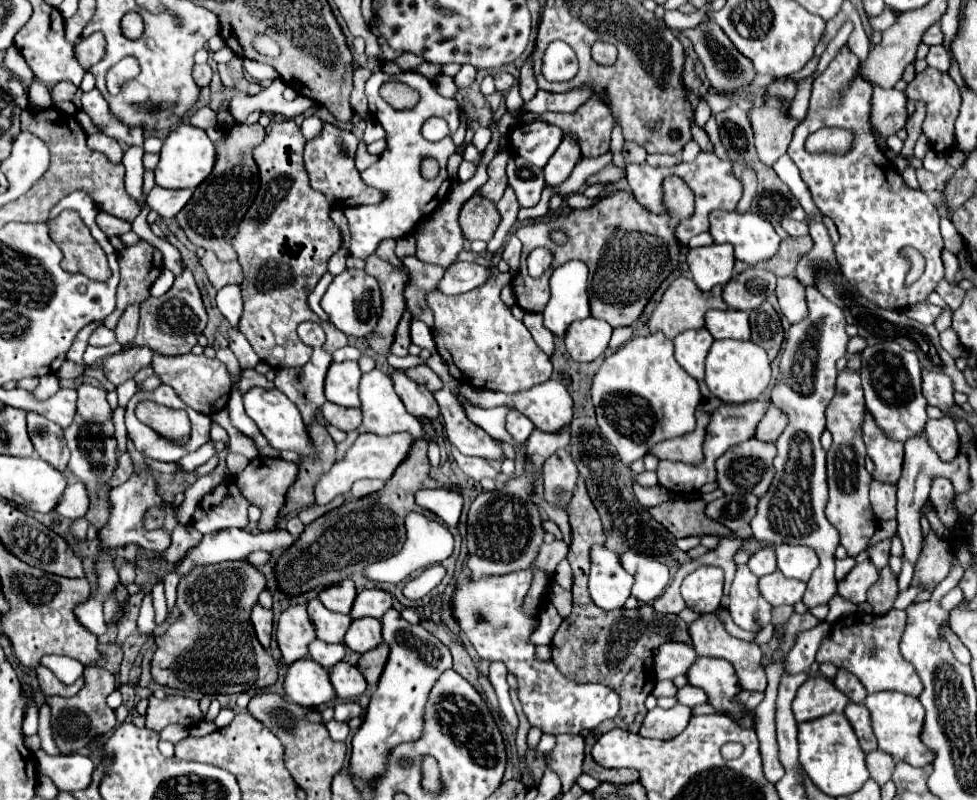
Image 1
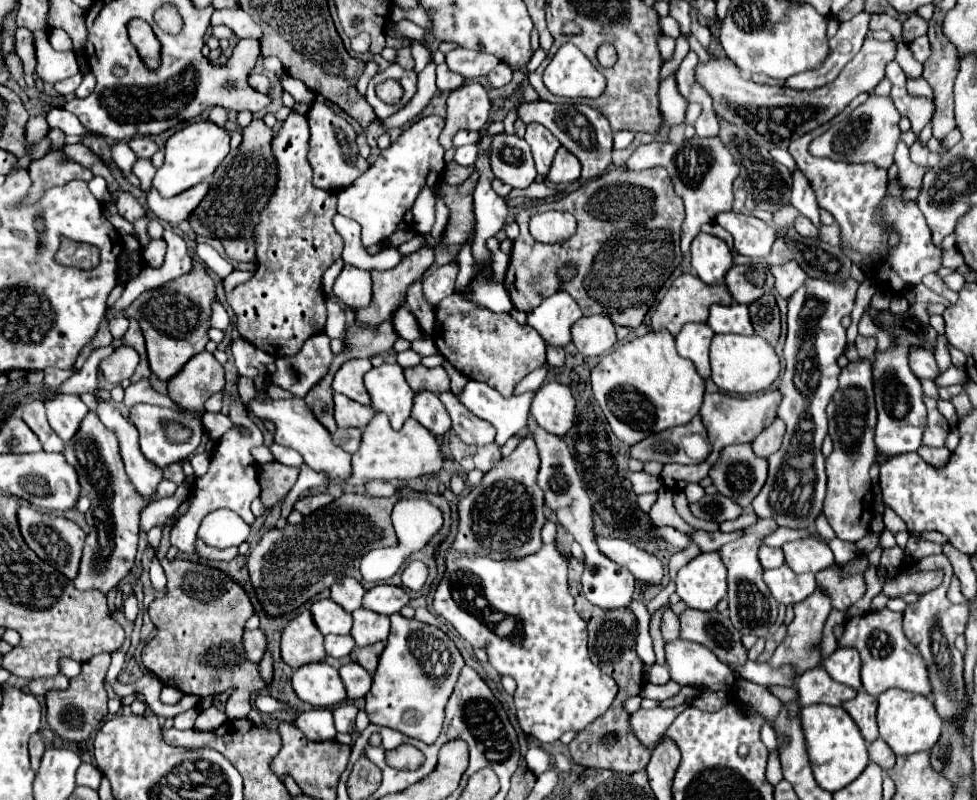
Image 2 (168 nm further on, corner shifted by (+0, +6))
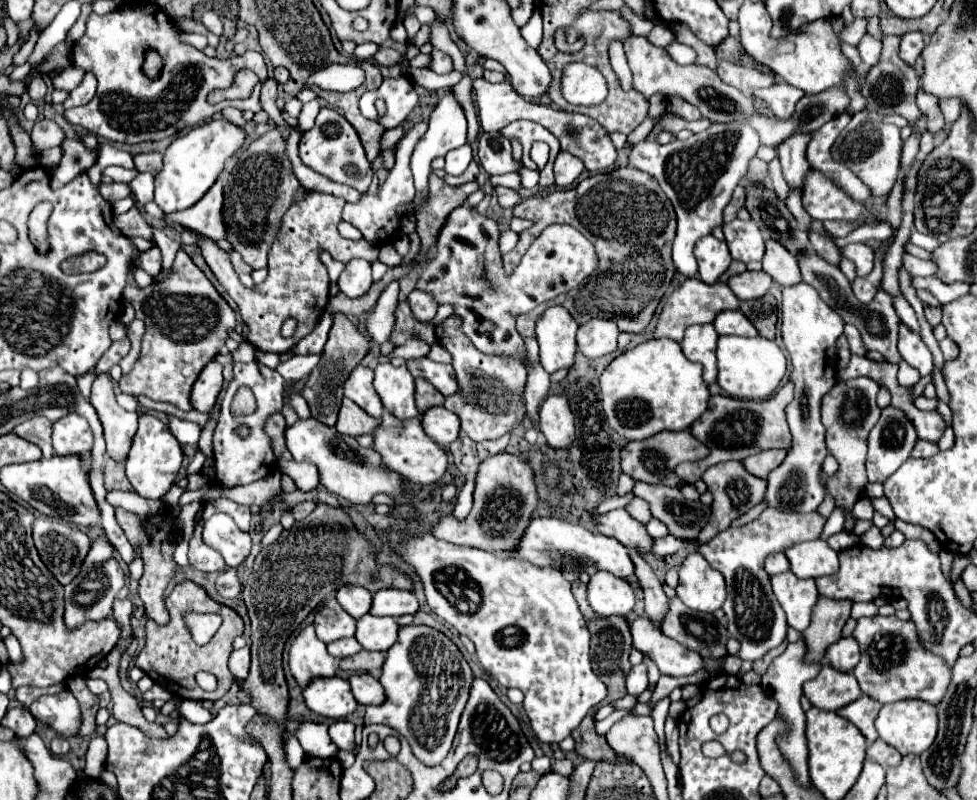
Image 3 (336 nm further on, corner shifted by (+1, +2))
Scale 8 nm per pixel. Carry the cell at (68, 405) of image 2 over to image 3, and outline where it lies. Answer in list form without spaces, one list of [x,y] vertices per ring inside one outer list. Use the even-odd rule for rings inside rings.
[[[68,414],[54,422],[52,442],[58,456],[88,454],[94,444],[94,432],[88,426],[86,418],[78,414]]]

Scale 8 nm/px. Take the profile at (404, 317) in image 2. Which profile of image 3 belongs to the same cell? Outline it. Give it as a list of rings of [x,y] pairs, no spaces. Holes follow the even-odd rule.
[[[390,282],[380,294],[376,308],[366,314],[366,332],[372,342],[384,344],[388,340],[394,328],[394,306],[398,306],[398,282]]]

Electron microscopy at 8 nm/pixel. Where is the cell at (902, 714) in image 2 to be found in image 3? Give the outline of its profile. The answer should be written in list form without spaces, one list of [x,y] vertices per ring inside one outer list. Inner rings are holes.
[[[900,700],[900,702],[884,704],[878,718],[876,718],[876,730],[878,730],[880,738],[886,744],[894,746],[902,756],[922,754],[924,750],[928,750],[928,746],[936,738],[936,730],[938,730],[936,706],[922,702],[922,700]]]

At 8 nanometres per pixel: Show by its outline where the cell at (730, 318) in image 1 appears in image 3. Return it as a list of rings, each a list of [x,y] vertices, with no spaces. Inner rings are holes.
[[[740,310],[734,312],[720,312],[714,320],[716,332],[722,334],[736,334],[736,336],[756,336],[758,330],[744,318]]]

